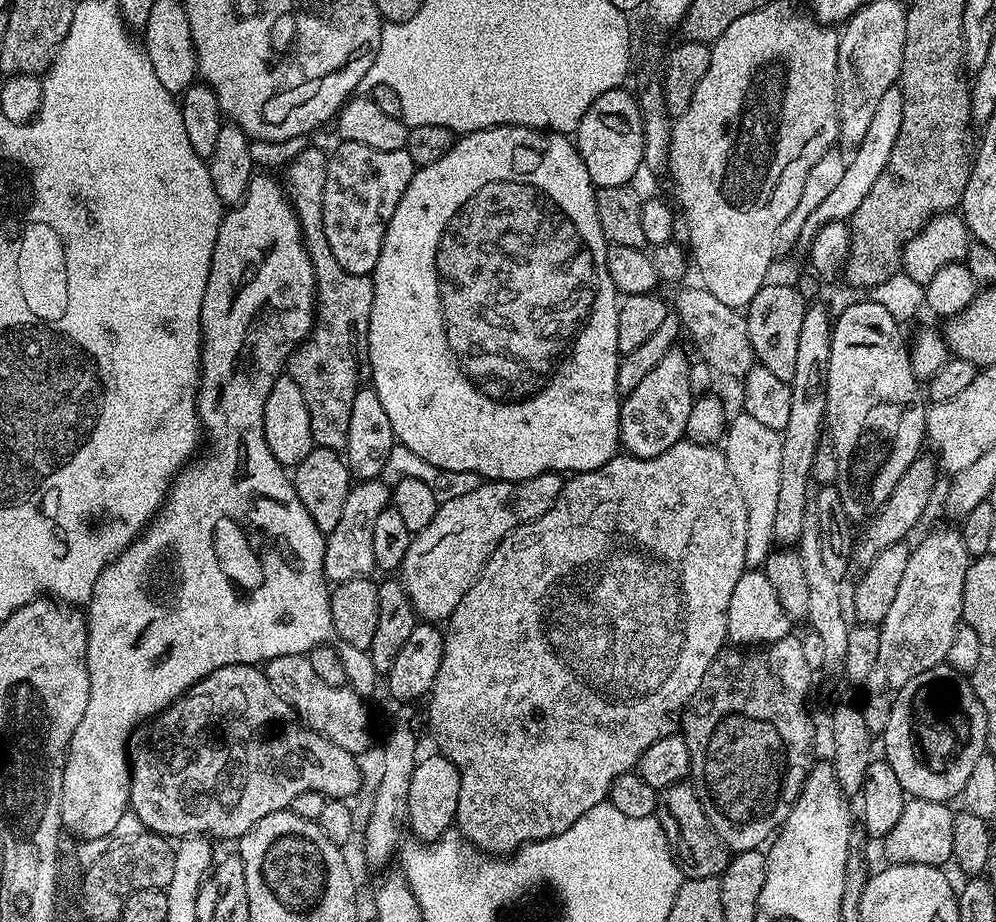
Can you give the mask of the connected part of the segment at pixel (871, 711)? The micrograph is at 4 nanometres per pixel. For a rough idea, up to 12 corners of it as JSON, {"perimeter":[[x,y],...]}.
{"perimeter":[[936,528],[908,553],[862,685],[873,734],[945,663],[970,557]]}

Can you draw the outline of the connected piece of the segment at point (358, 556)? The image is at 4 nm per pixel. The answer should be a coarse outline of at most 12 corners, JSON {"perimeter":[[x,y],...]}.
{"perimeter":[[383,479],[348,489],[324,542],[333,585],[377,571],[374,522],[389,506]]}

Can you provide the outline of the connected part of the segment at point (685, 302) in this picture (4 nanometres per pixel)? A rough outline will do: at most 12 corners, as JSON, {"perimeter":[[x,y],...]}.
{"perimeter":[[703,286],[675,289],[674,315],[716,372],[754,366],[743,311]]}

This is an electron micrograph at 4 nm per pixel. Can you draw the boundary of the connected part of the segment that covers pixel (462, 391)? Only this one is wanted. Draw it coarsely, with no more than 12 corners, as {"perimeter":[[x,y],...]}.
{"perimeter":[[567,135],[417,168],[368,323],[397,441],[489,480],[620,448]]}

